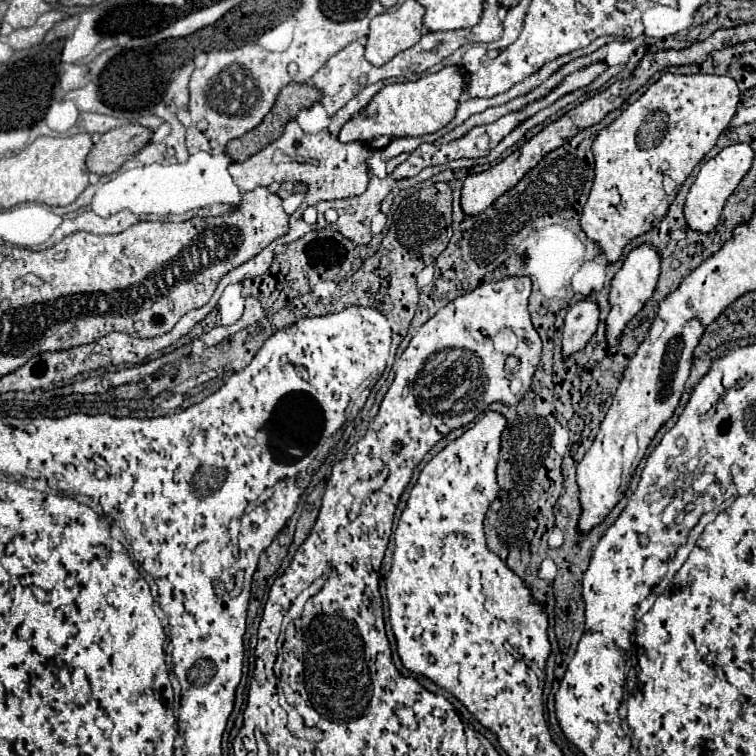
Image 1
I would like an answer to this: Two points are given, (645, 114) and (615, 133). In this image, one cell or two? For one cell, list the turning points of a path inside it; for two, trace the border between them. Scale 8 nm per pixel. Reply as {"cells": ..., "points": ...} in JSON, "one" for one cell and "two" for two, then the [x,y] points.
{"cells":"one","points":[[617,134]]}

